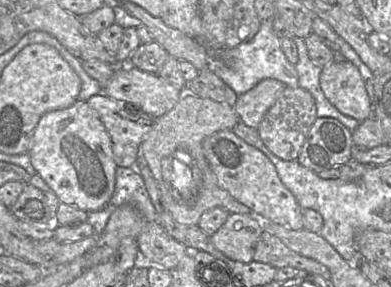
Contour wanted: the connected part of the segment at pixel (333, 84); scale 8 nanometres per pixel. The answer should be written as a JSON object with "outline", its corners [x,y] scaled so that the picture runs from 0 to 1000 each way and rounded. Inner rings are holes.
{"outline":[[[893,213],[826,233],[818,300],[834,341],[880,401],[928,425],[946,404],[946,345],[918,240]]]}

